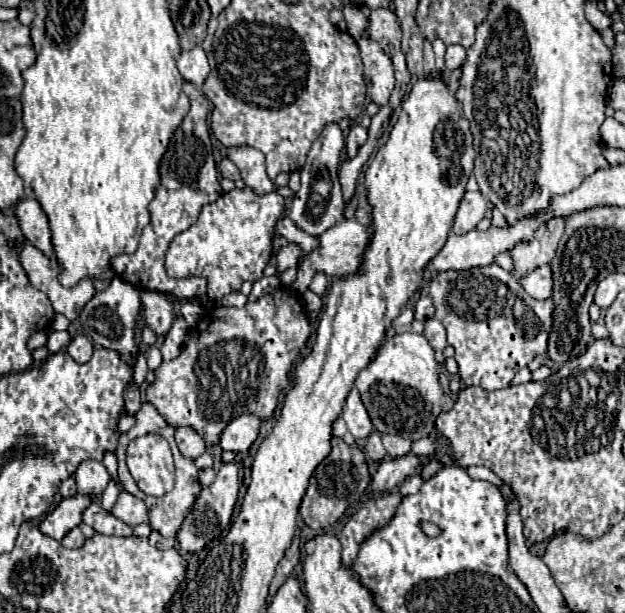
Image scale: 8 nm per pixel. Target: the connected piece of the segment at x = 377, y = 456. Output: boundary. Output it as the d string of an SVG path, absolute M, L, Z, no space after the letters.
M374 431L374 433L368 437L368 441L366 441L366 455L368 455L372 461L382 461L382 459L384 459L386 451L384 451L384 447L382 447L380 433Z

